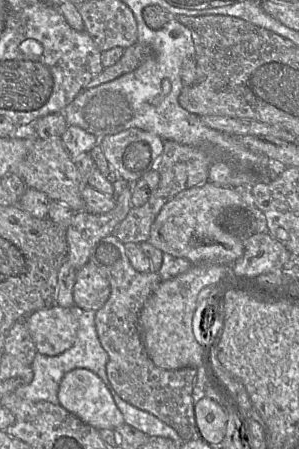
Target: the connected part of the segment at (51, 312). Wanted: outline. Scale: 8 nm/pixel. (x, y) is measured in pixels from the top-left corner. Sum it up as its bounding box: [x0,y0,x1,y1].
[24,304,78,356]

